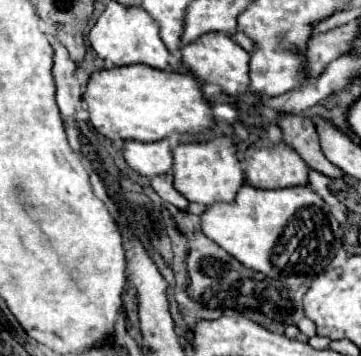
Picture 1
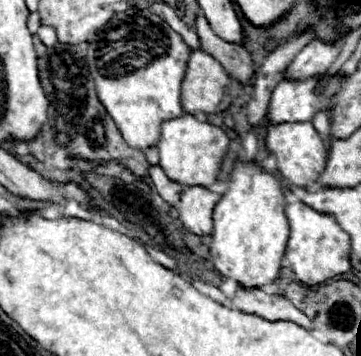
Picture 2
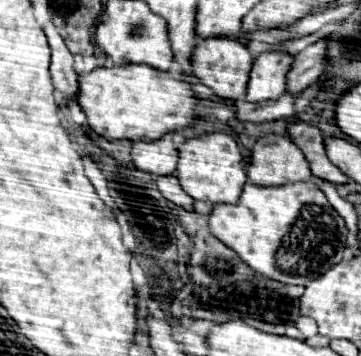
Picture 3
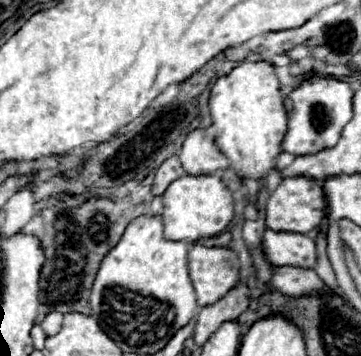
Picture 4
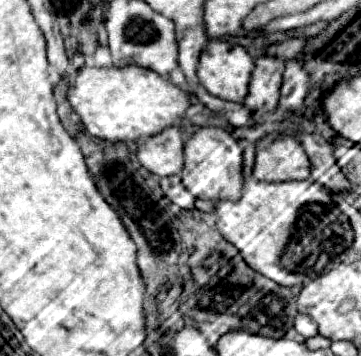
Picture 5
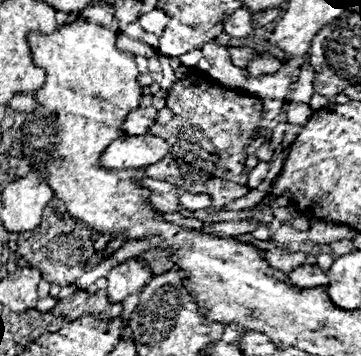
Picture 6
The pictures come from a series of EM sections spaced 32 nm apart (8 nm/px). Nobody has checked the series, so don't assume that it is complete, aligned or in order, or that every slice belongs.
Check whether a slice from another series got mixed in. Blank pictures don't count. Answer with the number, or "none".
6

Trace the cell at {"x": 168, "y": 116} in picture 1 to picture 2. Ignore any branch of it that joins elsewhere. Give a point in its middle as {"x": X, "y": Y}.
{"x": 249, "y": 236}

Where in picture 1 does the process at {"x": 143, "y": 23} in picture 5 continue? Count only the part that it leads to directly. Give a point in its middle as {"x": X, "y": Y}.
{"x": 125, "y": 36}

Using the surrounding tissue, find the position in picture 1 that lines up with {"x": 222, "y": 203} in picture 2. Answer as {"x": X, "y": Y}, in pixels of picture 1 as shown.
{"x": 161, "y": 133}

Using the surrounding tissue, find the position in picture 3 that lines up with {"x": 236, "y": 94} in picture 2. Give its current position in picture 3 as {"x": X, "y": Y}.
{"x": 271, "y": 132}

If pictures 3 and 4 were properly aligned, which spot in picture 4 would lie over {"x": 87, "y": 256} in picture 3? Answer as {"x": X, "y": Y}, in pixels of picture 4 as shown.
{"x": 90, "y": 96}

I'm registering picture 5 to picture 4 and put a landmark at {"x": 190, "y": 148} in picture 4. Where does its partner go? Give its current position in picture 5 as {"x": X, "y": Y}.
{"x": 152, "y": 164}

